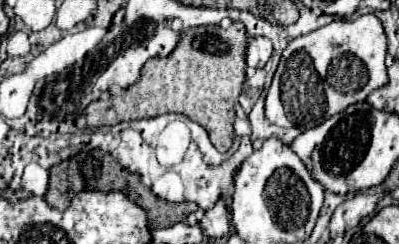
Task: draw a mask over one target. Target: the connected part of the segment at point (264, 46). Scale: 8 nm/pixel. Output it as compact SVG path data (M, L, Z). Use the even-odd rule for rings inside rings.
M263 36L251 38L247 44L247 66L263 68L267 64L267 60L271 58L271 52L273 52L273 46L267 38L263 38Z

